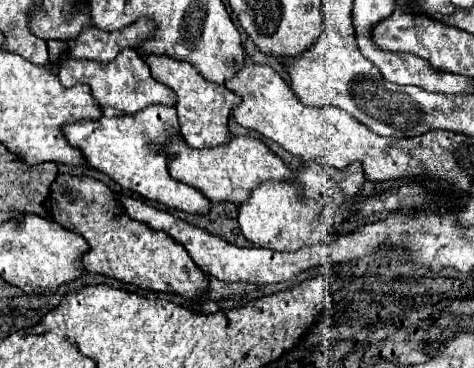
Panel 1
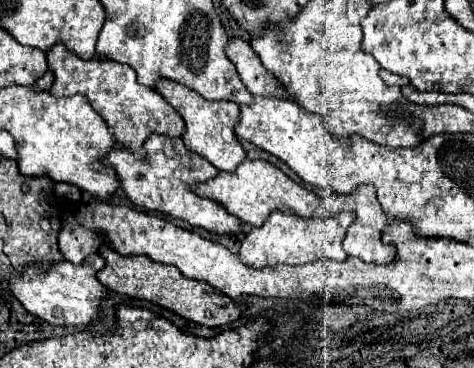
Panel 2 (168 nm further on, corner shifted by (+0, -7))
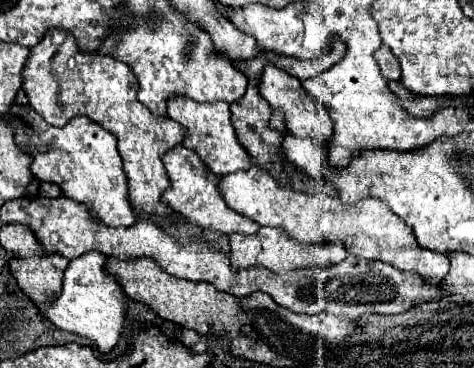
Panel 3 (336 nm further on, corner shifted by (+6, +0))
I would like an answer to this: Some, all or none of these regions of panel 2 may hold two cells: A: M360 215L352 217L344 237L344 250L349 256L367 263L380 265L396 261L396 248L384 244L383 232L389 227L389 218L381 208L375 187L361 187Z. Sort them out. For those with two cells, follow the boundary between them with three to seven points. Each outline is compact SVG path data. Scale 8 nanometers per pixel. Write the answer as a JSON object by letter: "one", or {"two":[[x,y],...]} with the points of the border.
{"A":"one"}

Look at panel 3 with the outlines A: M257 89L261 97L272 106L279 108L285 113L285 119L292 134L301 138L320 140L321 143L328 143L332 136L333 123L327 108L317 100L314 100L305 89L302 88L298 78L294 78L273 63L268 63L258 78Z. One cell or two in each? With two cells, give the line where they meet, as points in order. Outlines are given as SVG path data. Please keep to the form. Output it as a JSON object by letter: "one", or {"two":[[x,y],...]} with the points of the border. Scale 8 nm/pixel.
{"A":"one"}

